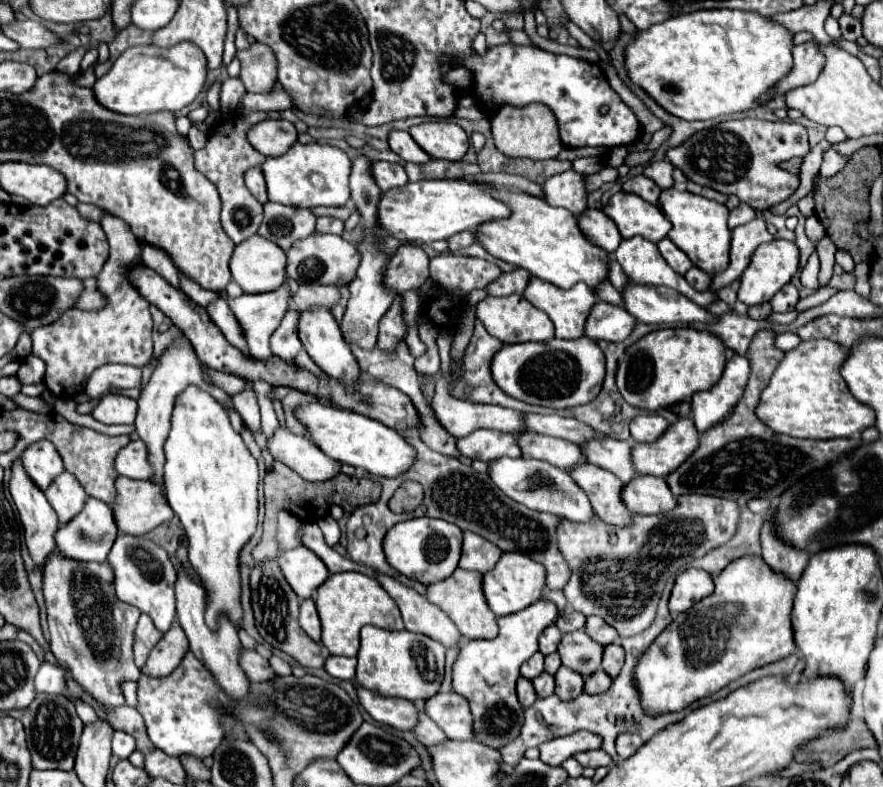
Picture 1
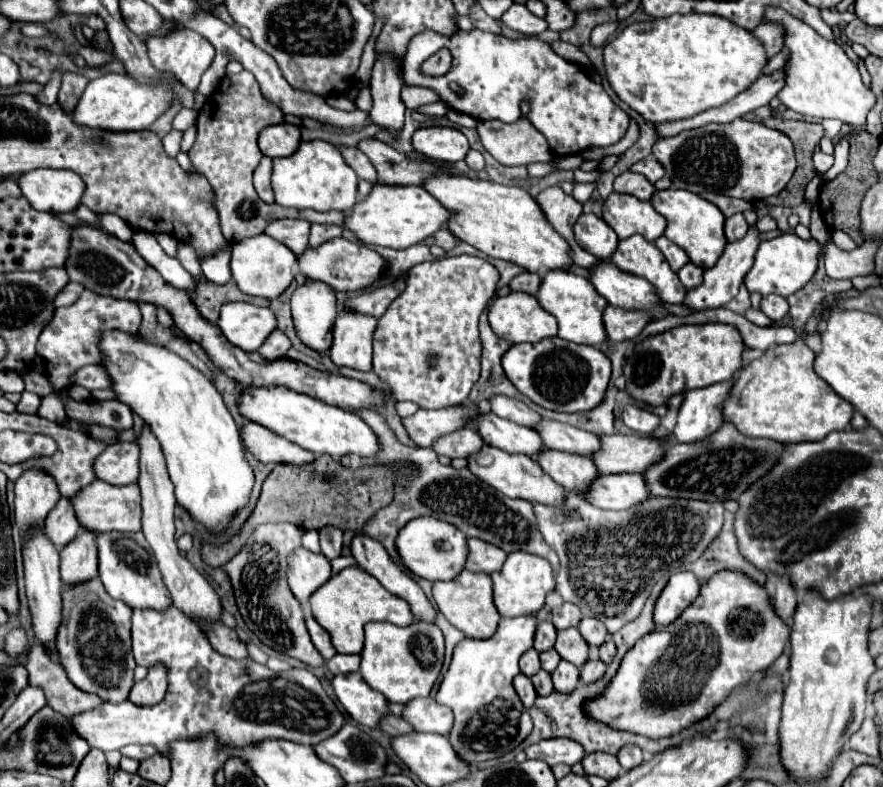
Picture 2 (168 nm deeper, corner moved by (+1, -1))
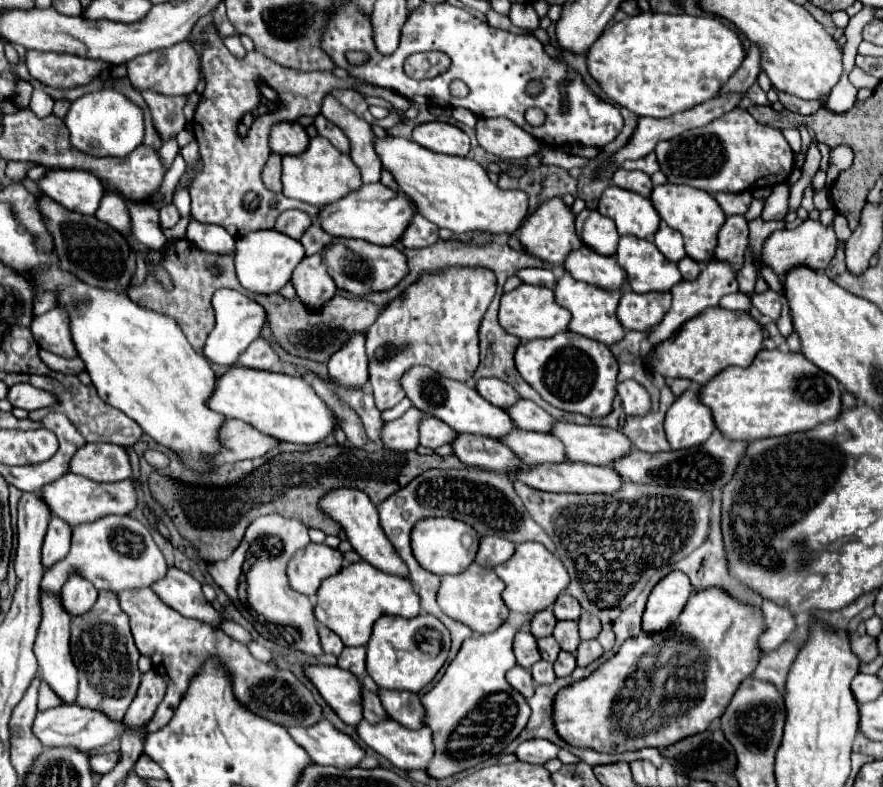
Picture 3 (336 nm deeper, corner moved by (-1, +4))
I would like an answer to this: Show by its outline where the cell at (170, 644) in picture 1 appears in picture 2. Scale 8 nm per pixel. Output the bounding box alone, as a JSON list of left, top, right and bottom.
[129,665,167,705]

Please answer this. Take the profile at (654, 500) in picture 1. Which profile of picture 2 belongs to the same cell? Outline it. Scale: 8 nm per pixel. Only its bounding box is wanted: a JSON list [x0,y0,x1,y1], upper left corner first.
[581,475,649,509]

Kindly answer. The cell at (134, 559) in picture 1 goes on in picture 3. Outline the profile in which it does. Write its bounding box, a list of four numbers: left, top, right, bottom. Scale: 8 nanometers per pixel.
[41,516,167,594]

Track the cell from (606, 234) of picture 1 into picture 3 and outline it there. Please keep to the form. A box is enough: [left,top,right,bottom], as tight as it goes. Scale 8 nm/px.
[575,208,619,256]

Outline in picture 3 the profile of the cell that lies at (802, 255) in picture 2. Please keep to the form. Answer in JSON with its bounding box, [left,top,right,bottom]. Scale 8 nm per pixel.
[761,220,837,276]

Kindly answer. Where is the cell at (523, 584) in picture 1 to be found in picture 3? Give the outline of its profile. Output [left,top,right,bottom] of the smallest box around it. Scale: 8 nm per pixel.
[495,542,569,614]

